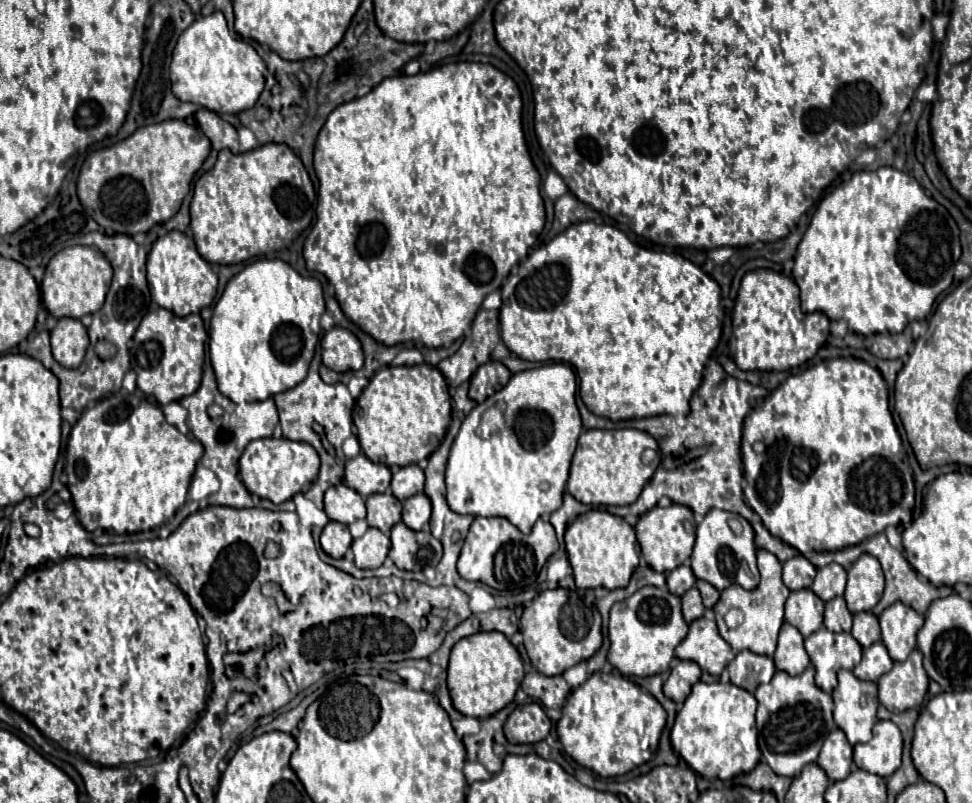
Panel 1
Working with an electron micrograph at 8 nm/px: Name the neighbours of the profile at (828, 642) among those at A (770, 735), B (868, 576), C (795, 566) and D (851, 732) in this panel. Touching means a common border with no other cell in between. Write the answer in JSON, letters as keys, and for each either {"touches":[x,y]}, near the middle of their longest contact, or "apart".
{"A":{"touches":[815,681]},"B":"apart","C":"apart","D":{"touches":[837,679]}}

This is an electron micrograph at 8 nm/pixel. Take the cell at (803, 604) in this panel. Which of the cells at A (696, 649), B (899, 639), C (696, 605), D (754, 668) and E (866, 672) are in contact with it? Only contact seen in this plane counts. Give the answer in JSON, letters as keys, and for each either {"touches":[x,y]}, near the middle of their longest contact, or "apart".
{"A":"apart","B":"apart","C":"apart","D":"apart","E":"apart"}

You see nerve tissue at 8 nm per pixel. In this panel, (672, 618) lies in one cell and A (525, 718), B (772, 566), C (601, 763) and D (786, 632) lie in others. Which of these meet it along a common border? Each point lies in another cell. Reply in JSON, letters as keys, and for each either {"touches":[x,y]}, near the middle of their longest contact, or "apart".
{"A":"apart","B":"apart","C":{"touches":[622,674]},"D":"apart"}

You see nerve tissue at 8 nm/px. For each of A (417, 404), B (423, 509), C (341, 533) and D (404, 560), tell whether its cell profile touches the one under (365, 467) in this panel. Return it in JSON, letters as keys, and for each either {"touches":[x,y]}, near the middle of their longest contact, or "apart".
{"A":{"touches":[375,462]},"B":"apart","C":"apart","D":"apart"}

